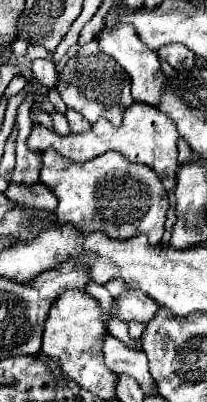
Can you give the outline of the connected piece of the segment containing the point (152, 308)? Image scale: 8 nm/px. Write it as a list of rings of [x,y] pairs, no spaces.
[[[126,289],[122,295],[116,297],[116,315],[122,321],[140,321],[148,323],[158,309],[158,303],[148,299],[142,291],[132,291]]]

